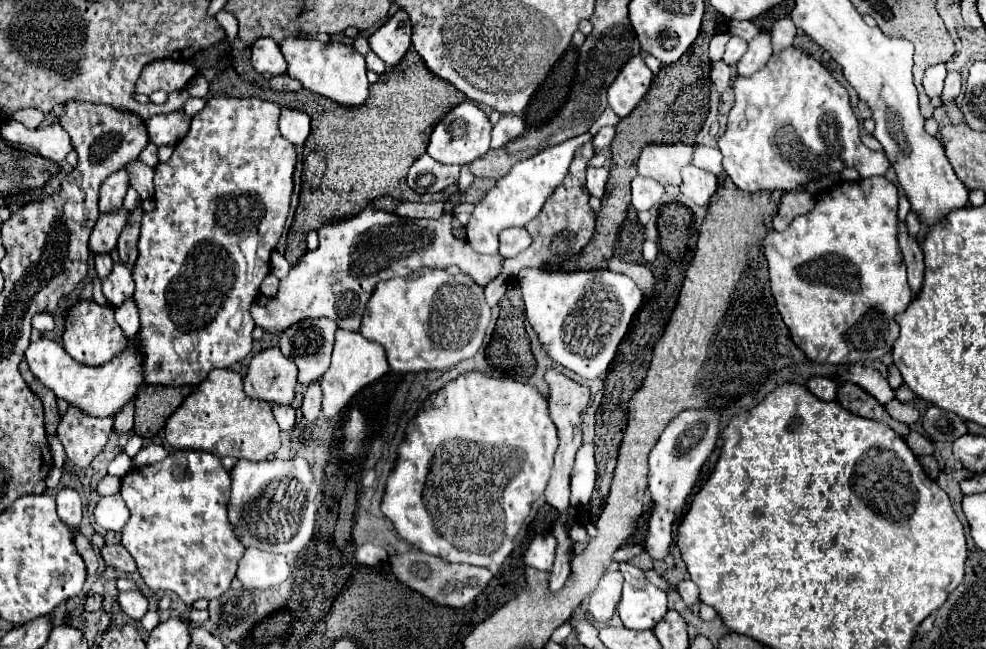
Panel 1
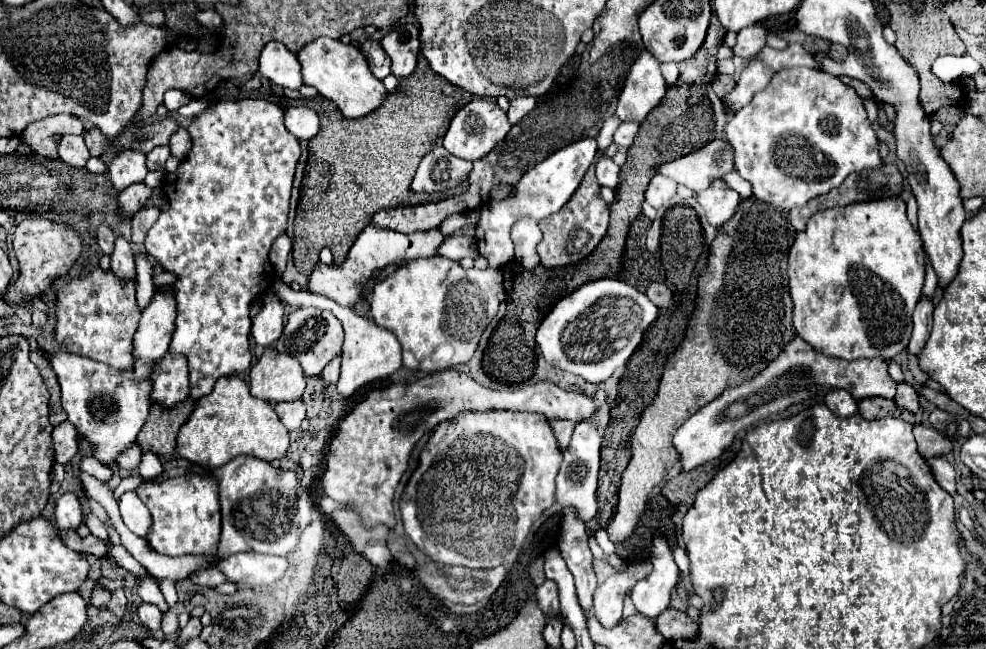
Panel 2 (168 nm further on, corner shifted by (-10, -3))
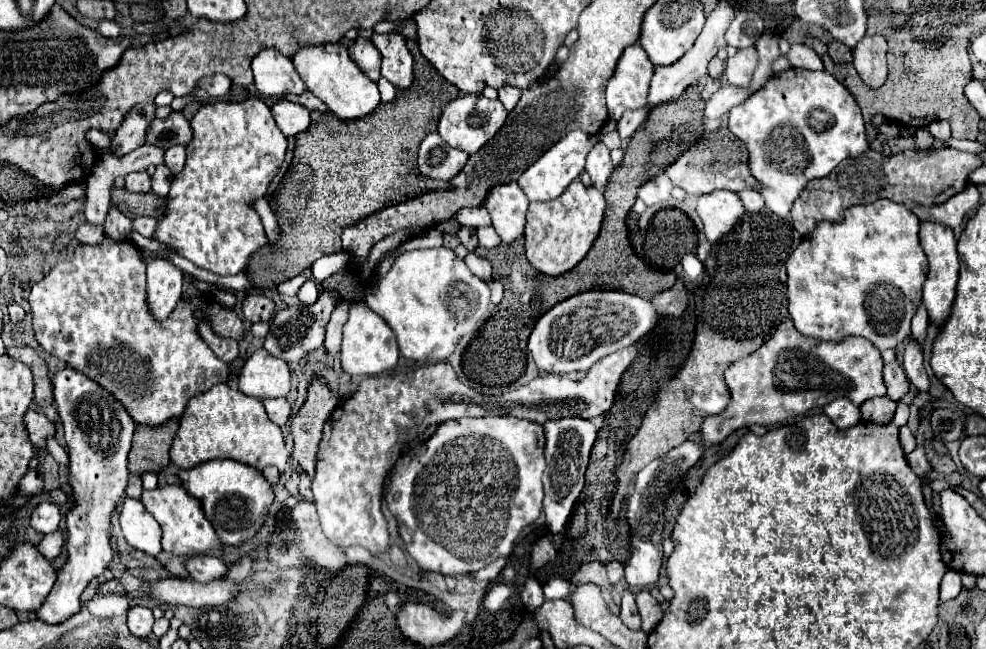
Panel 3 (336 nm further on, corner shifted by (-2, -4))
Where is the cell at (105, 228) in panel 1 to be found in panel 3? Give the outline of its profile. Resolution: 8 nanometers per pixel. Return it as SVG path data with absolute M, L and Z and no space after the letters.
M131 172L129 176L125 176L125 188L131 192L149 192L151 176L147 172Z

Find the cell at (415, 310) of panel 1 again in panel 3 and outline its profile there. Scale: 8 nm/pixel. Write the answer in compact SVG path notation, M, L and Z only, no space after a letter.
M441 246L399 254L391 270L371 282L365 300L373 312L391 324L405 358L431 364L443 362L461 336L478 328L489 306L489 288L467 268L463 258Z

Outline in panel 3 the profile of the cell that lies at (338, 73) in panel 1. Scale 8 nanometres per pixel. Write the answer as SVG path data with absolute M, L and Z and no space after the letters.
M343 44L305 46L291 60L301 78L305 80L307 90L319 96L329 106L329 110L341 120L363 118L371 114L381 102L377 84L349 58L349 52Z

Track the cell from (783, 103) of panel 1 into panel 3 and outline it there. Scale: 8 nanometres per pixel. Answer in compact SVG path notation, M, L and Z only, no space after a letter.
M789 68L781 74L773 74L761 90L757 90L743 104L731 110L729 130L747 144L751 174L763 184L761 194L765 196L767 210L781 218L789 216L793 200L799 196L801 188L805 188L809 180L827 176L841 160L855 158L869 148L865 136L865 122L855 98L841 82L837 82L825 70L811 72Z

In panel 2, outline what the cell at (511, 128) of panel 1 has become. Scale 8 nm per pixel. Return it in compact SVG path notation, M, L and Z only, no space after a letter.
M517 97L511 101L511 107L507 111L509 123L517 125L523 117L527 117L535 109L535 99L533 97Z

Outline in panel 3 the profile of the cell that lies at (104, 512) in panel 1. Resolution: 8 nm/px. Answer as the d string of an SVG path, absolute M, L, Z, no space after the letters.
M125 498L121 508L121 530L125 534L125 540L135 550L141 550L149 556L157 556L161 548L161 526L157 520L145 510L141 500Z

